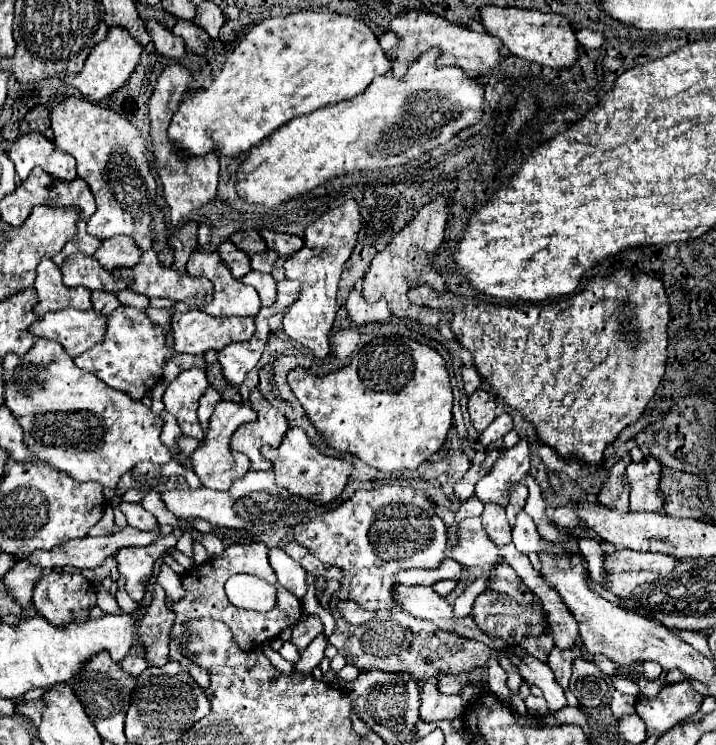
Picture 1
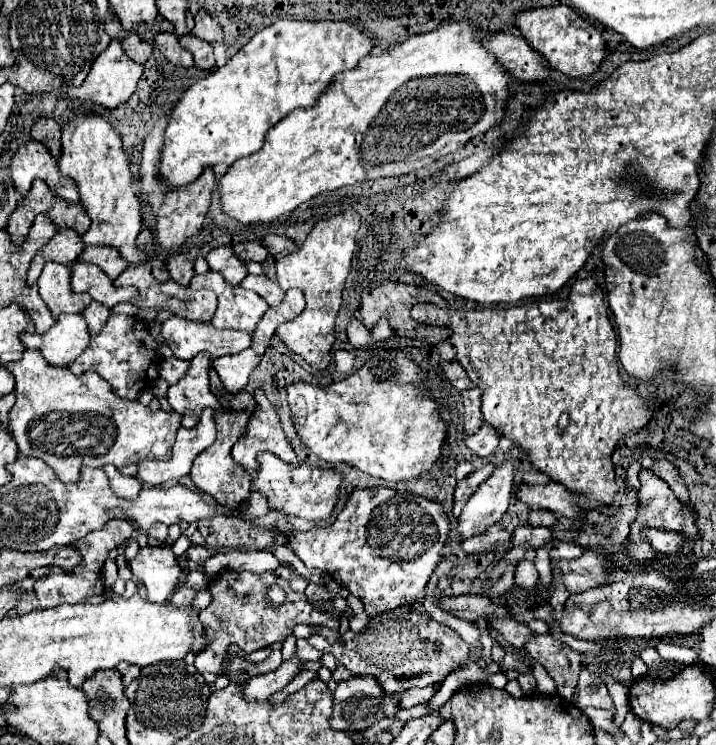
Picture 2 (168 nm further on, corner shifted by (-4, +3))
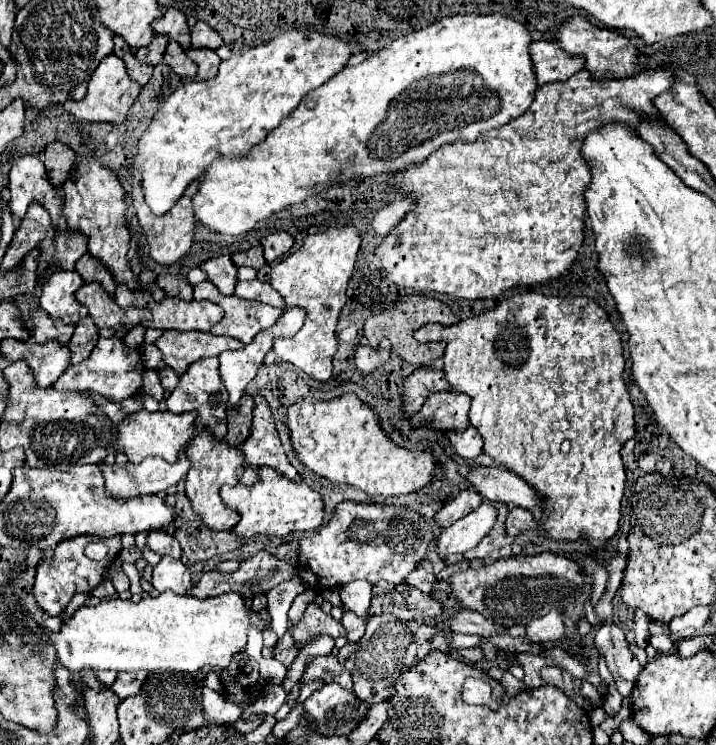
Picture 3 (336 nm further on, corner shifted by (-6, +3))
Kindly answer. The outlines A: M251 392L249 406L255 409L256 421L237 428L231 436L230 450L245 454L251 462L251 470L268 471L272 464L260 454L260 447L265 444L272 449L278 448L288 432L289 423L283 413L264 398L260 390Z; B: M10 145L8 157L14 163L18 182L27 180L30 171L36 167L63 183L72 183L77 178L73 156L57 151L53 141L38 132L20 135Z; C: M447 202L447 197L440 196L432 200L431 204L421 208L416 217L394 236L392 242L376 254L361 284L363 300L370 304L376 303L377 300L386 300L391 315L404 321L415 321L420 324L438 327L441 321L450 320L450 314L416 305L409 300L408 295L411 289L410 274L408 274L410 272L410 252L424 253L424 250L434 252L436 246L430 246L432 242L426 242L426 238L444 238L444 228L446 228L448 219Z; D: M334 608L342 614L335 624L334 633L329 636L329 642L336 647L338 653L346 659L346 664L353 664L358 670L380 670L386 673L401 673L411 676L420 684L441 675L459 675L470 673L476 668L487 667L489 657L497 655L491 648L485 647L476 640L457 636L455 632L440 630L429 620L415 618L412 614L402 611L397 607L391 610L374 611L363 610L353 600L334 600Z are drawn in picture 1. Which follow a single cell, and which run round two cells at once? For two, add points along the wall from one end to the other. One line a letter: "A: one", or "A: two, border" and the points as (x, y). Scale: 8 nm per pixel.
A: one
B: one
C: one
D: two, border (377, 613), (365, 623), (360, 624), (349, 623), (342, 619)

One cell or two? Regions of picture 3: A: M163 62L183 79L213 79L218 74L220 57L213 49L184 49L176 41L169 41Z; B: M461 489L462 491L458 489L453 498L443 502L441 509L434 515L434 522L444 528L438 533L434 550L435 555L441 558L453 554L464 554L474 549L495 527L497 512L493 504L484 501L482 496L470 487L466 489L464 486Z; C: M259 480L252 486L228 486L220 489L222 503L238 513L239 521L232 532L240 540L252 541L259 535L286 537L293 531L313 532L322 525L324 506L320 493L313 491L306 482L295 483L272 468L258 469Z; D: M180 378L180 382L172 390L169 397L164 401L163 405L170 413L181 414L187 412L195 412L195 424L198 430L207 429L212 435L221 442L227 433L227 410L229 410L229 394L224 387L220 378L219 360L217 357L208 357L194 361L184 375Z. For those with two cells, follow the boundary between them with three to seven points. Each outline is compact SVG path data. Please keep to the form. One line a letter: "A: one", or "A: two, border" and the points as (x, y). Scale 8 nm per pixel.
A: two, border (185, 51), (186, 55), (196, 66), (197, 78)
B: two, border (484, 501), (464, 515), (444, 528)
C: one
D: one

